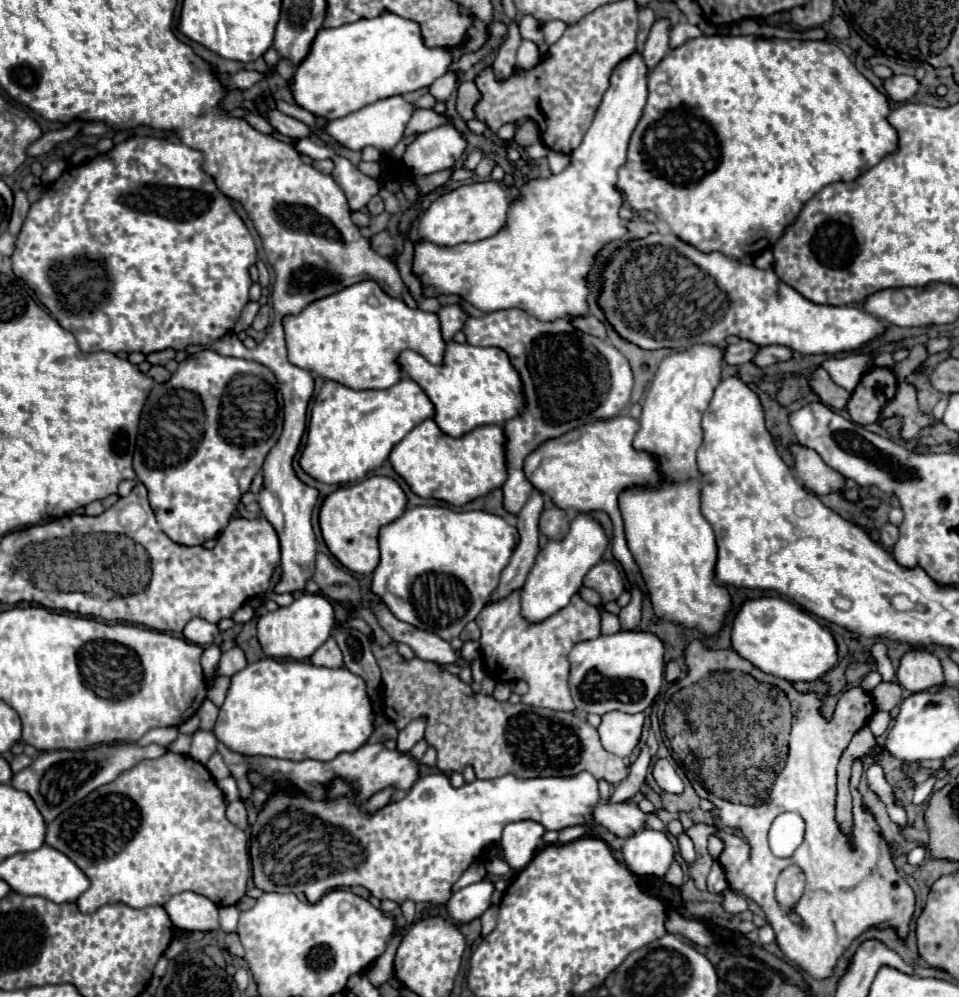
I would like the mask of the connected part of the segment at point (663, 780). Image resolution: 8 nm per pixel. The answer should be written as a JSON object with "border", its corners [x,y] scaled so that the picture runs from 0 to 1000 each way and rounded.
{"border":[[[685,761],[681,767],[683,785],[696,795],[712,795],[712,783],[704,775],[702,767],[696,761]]]}

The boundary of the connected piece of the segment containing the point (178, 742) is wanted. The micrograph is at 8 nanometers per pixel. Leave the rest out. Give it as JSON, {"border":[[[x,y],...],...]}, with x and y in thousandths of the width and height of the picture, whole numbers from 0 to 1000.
{"border":[[[185,737],[185,741],[182,741],[182,745],[178,745],[178,747],[174,747],[174,753],[178,753],[178,755],[197,755],[197,745],[199,745],[199,739],[197,737]]]}

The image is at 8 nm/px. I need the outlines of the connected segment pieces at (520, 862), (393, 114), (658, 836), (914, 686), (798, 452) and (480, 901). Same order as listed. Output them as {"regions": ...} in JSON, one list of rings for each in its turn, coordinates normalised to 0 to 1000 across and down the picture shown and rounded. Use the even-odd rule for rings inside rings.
{"regions":[[[[539,823],[531,825],[525,831],[522,850],[527,856],[527,864],[533,868],[533,872],[543,874],[558,860],[566,836],[566,827],[558,823]]],[[[443,93],[441,97],[437,97],[437,101],[433,101],[433,103],[426,103],[420,95],[412,95],[412,97],[404,97],[404,99],[397,99],[397,101],[391,101],[391,103],[383,105],[383,107],[366,113],[366,115],[362,115],[362,117],[343,121],[339,125],[339,131],[343,135],[347,135],[358,147],[362,147],[366,151],[376,151],[383,145],[389,145],[397,153],[406,153],[418,141],[422,125],[429,119],[431,111],[433,109],[449,109],[452,105],[454,105],[454,99],[447,93]]],[[[668,831],[658,838],[648,852],[656,872],[664,878],[693,880],[704,864],[704,850],[693,836],[681,831]]],[[[950,651],[944,653],[940,659],[935,681],[937,687],[950,695],[962,691],[977,691],[983,685],[983,671],[973,653]]],[[[827,448],[829,456],[829,474],[837,482],[839,488],[850,492],[852,496],[867,494],[867,492],[879,492],[879,476],[862,468],[856,458],[842,448]]],[[[499,884],[493,888],[487,888],[470,898],[466,906],[466,914],[474,924],[489,926],[495,920],[504,918],[512,908],[512,896],[514,896],[512,884]]]]}

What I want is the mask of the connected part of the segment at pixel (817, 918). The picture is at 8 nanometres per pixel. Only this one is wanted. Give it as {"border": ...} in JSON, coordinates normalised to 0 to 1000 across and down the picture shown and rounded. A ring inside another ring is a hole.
{"border":[[[723,641],[714,653],[712,653],[712,659],[714,659],[714,667],[718,671],[718,675],[741,675],[743,673],[775,673],[787,680],[792,685],[802,685],[812,689],[815,693],[821,693],[821,699],[825,701],[825,713],[827,713],[827,731],[825,731],[825,753],[823,753],[823,761],[821,761],[821,767],[819,771],[812,775],[808,787],[806,787],[806,793],[802,797],[802,801],[796,805],[796,807],[764,807],[764,805],[758,805],[756,801],[750,801],[739,795],[733,787],[726,781],[719,782],[723,790],[730,800],[743,803],[743,807],[748,809],[750,813],[750,819],[756,827],[760,827],[762,831],[771,831],[773,838],[779,842],[779,846],[783,848],[783,870],[785,872],[777,872],[775,880],[769,882],[771,888],[764,888],[762,892],[769,894],[769,896],[775,896],[777,900],[781,900],[785,906],[789,906],[798,920],[802,922],[804,930],[808,932],[808,938],[810,938],[810,948],[812,952],[816,954],[816,958],[827,964],[829,968],[833,968],[835,972],[839,972],[844,978],[852,980],[852,982],[860,982],[867,978],[867,972],[871,970],[873,966],[873,960],[887,948],[887,944],[898,938],[902,932],[906,930],[925,930],[925,928],[931,928],[935,930],[937,938],[944,940],[946,938],[946,932],[948,932],[948,924],[950,924],[950,918],[954,914],[954,898],[952,898],[952,892],[948,890],[948,886],[935,876],[933,872],[933,866],[929,862],[929,854],[927,854],[927,848],[925,844],[921,842],[919,838],[919,829],[912,821],[912,817],[900,809],[900,797],[896,793],[896,783],[898,783],[898,777],[900,777],[900,767],[894,763],[892,769],[889,769],[889,777],[887,777],[887,797],[889,797],[889,817],[892,817],[892,829],[889,829],[889,844],[892,844],[892,850],[887,852],[885,848],[885,842],[875,834],[873,829],[873,823],[871,823],[871,799],[873,799],[873,779],[871,779],[871,771],[873,771],[873,765],[877,761],[877,755],[883,751],[885,743],[889,741],[889,737],[900,731],[908,719],[912,717],[912,705],[910,705],[910,699],[900,691],[900,689],[889,689],[885,691],[877,703],[875,703],[875,717],[869,717],[867,723],[862,723],[856,715],[856,701],[852,699],[852,695],[833,695],[825,683],[821,681],[814,681],[803,676],[799,676],[785,668],[779,662],[773,660],[765,652],[746,652],[739,651],[731,641]],[[819,813],[829,813],[837,819],[839,823],[839,837],[835,850],[823,860],[823,862],[812,862],[804,856],[802,852],[802,846],[800,846],[800,836],[802,836],[802,829],[806,825],[806,821]],[[823,868],[831,868],[833,872],[839,872],[839,896],[835,898],[835,902],[831,904],[831,908],[827,910],[829,918],[835,920],[835,926],[829,926],[823,916],[810,906],[808,902],[808,886],[810,886],[810,880],[812,876],[823,870]]]}

